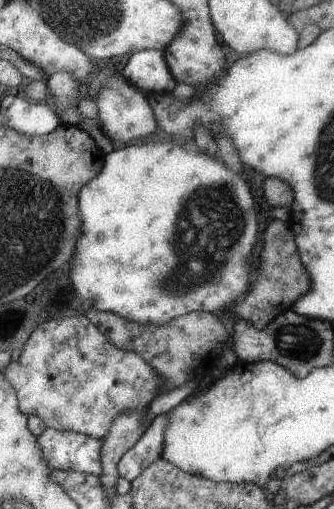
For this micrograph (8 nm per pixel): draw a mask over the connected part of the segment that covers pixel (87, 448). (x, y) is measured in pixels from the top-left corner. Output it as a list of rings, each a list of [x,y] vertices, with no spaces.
[[[46,427],[36,436],[47,466],[53,470],[73,470],[99,477],[104,438],[91,438],[79,432]]]

